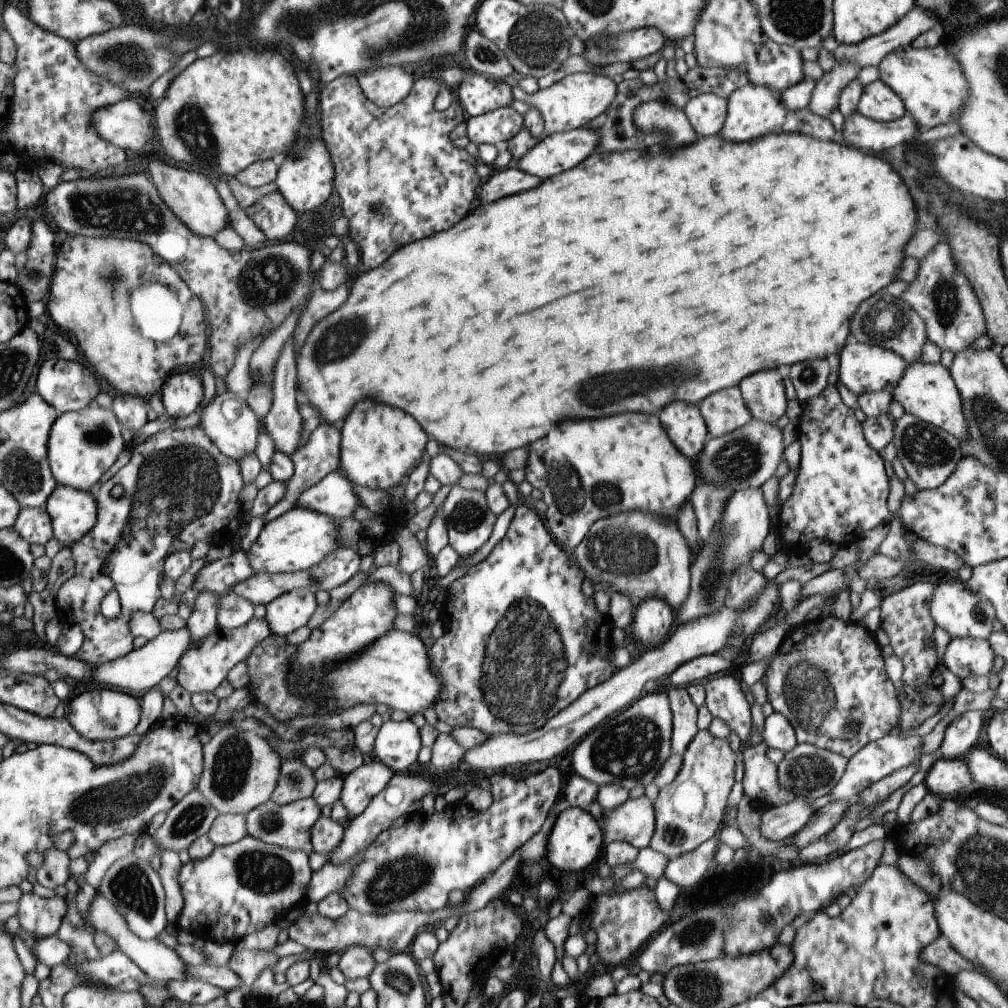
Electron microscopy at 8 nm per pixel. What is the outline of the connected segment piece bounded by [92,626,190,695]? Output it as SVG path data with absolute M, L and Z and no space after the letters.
M188 626L180 630L164 630L156 638L138 649L133 649L130 654L106 662L102 666L92 666L94 681L98 686L126 691L129 694L141 695L145 691L158 688L163 678L176 668L180 657L190 646L190 632Z

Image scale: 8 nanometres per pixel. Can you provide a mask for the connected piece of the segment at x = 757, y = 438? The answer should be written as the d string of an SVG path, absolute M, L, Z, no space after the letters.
M753 418L738 430L721 437L709 437L701 451L701 459L695 463L696 476L702 482L738 492L748 488L760 488L772 478L784 457L784 436L776 424L764 424Z

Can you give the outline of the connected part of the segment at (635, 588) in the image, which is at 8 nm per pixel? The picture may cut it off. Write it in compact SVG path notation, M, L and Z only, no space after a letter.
M636 510L608 514L606 518L594 522L586 538L575 548L574 556L576 556L576 565L588 578L596 578L596 582L606 582L608 586L612 586L612 590L626 594L634 607L646 598L662 598L675 612L688 598L690 566L692 566L694 554L680 532L676 519L664 520L660 516L654 516L648 512L636 512Z

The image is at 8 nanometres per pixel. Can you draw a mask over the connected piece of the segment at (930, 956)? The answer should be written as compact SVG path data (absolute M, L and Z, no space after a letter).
M942 934L922 950L920 958L939 968L943 975L951 976L953 979L960 970L975 970L974 964L956 952Z

